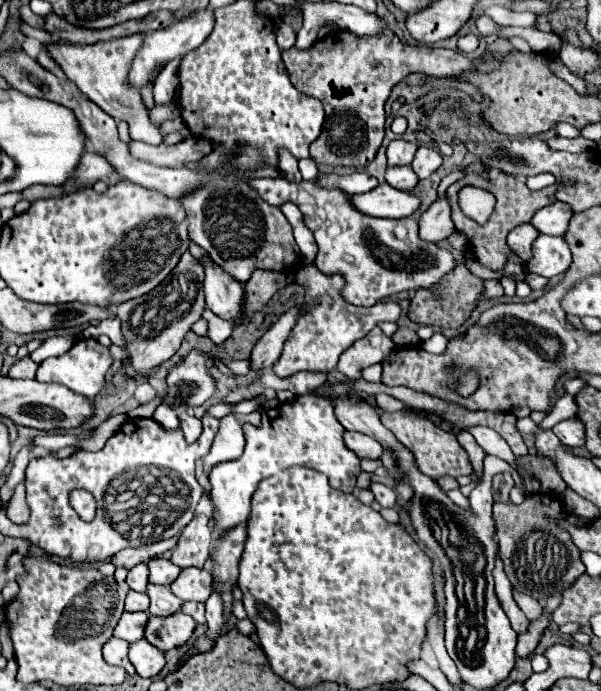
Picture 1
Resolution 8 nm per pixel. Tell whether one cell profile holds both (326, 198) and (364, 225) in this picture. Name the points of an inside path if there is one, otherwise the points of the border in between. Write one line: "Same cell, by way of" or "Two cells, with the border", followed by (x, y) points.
Same cell, by way of (345, 213)

